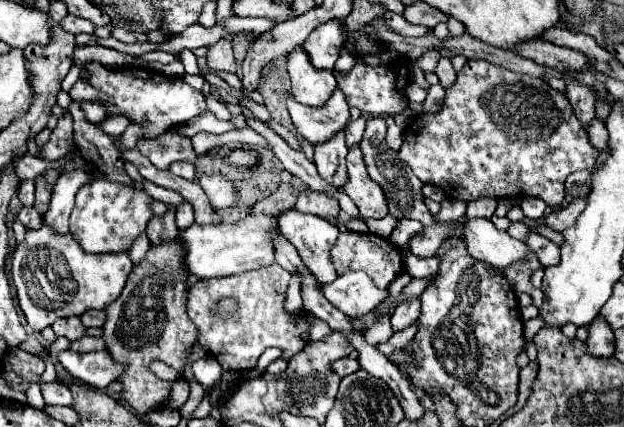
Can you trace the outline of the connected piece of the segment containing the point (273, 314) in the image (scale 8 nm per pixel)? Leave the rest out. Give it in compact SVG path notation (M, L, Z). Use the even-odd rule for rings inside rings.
M278 264L226 276L226 278L208 278L198 280L188 290L188 316L198 328L198 342L200 346L220 360L222 370L242 372L252 370L260 358L260 354L270 348L278 346L284 350L282 358L290 360L308 344L308 318L312 314L288 314L284 310L284 296L290 282L290 274L282 270ZM234 298L236 310L234 314L218 310L218 300Z

